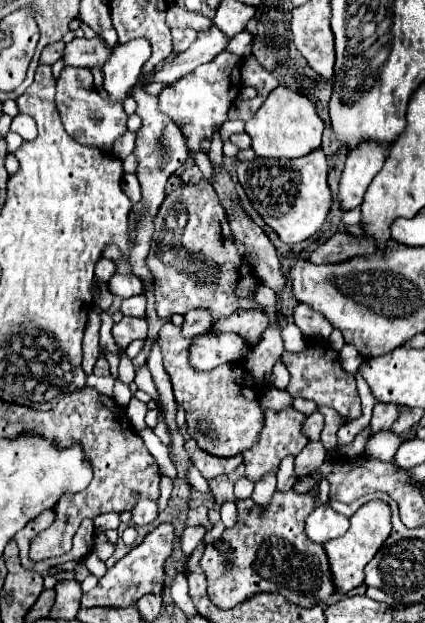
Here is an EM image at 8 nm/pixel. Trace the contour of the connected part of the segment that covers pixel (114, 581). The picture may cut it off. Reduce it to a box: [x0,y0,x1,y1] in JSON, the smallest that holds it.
[81,523,177,607]

